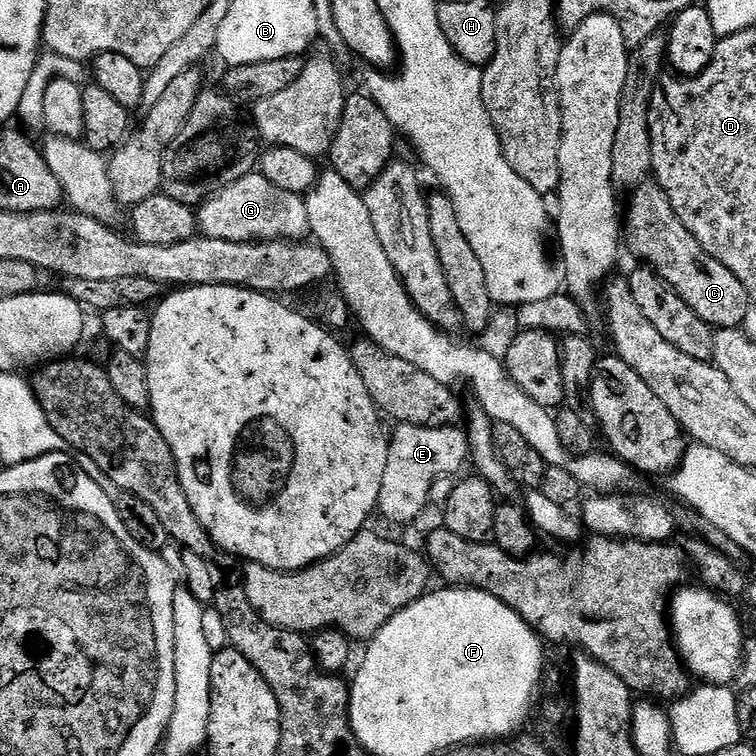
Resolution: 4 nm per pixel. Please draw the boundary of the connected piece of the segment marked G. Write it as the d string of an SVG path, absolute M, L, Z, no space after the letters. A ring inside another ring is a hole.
M259 171L250 173L246 178L238 178L238 182L212 195L198 208L199 231L205 236L226 242L303 241L309 235L309 226L304 196L274 186L274 182L261 176Z

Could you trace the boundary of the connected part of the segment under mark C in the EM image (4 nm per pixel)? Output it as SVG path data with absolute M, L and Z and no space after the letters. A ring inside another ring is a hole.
M645 182L639 188L631 189L629 196L632 197L628 200L628 213L625 211L622 216L622 236L626 241L627 251L629 248L640 259L637 261L653 268L676 291L678 298L682 298L682 302L686 302L686 306L690 306L690 310L694 310L694 314L698 314L698 318L702 318L702 322L709 324L713 330L740 328L750 307L746 286L742 286L742 282L738 282L738 278L734 278L734 274L730 274L730 270L726 270L726 266L722 266L718 258L704 252L698 238L694 238L694 234L690 234L690 230L686 230L686 226L678 218L678 214L674 214L674 206L670 206L670 198L659 184Z

